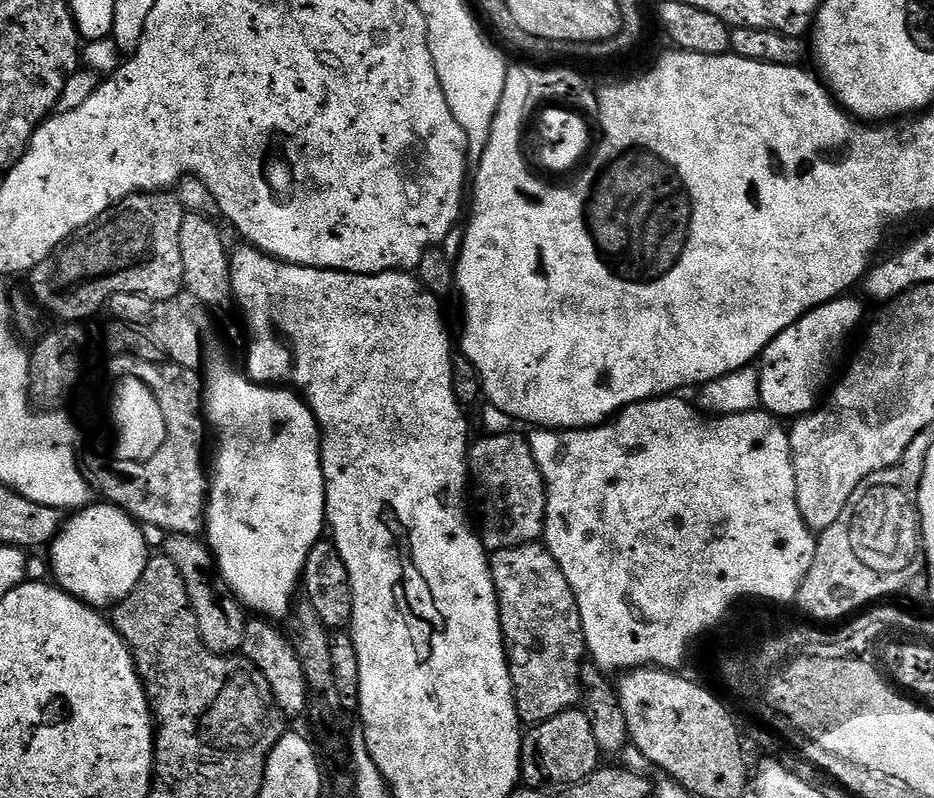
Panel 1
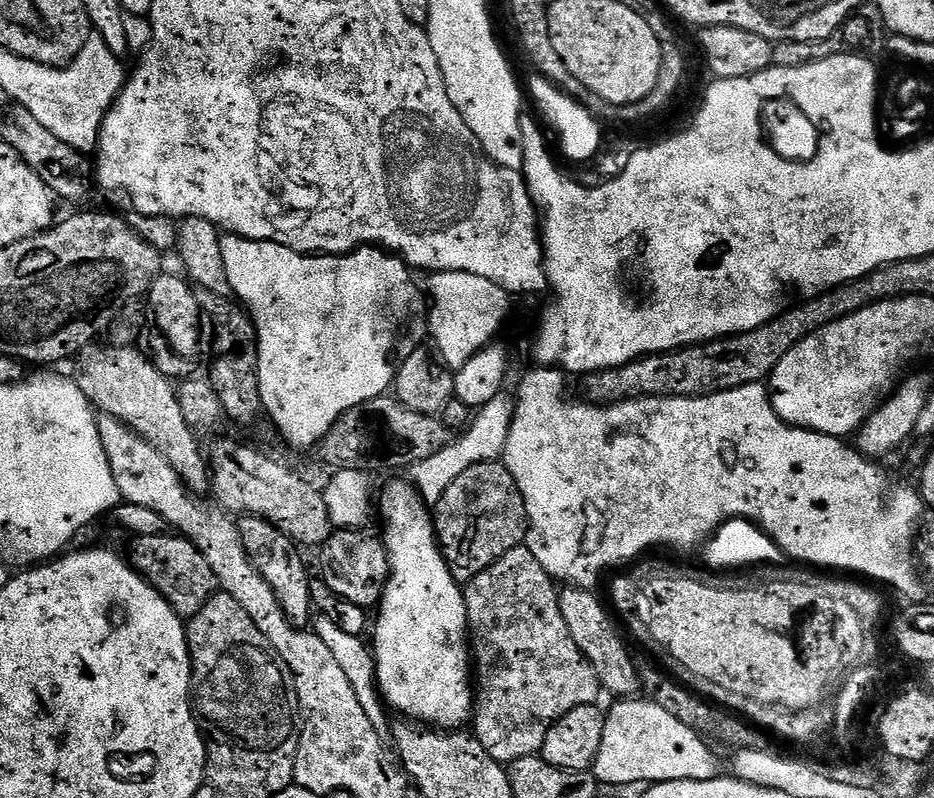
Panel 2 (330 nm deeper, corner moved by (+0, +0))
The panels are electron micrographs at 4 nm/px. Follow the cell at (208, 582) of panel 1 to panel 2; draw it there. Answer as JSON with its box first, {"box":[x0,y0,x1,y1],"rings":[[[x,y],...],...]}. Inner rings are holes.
{"box":[75,342,210,498],"rings":[[[96,342],[84,349],[78,357],[80,376],[75,377],[76,385],[82,390],[97,413],[121,420],[146,442],[150,442],[164,455],[166,462],[174,466],[189,492],[204,498],[210,492],[210,460],[196,441],[197,433],[186,422],[182,414],[180,394],[177,385],[150,362],[150,358],[136,346],[117,346]]]}

